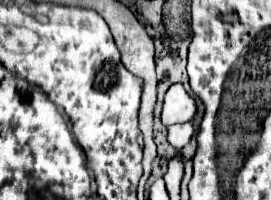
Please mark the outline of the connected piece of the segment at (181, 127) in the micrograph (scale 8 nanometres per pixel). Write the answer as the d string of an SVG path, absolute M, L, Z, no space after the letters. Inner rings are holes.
M187 122L187 124L175 124L175 126L169 126L167 128L167 140L173 148L181 150L185 144L189 144L191 136L193 136L193 124Z

